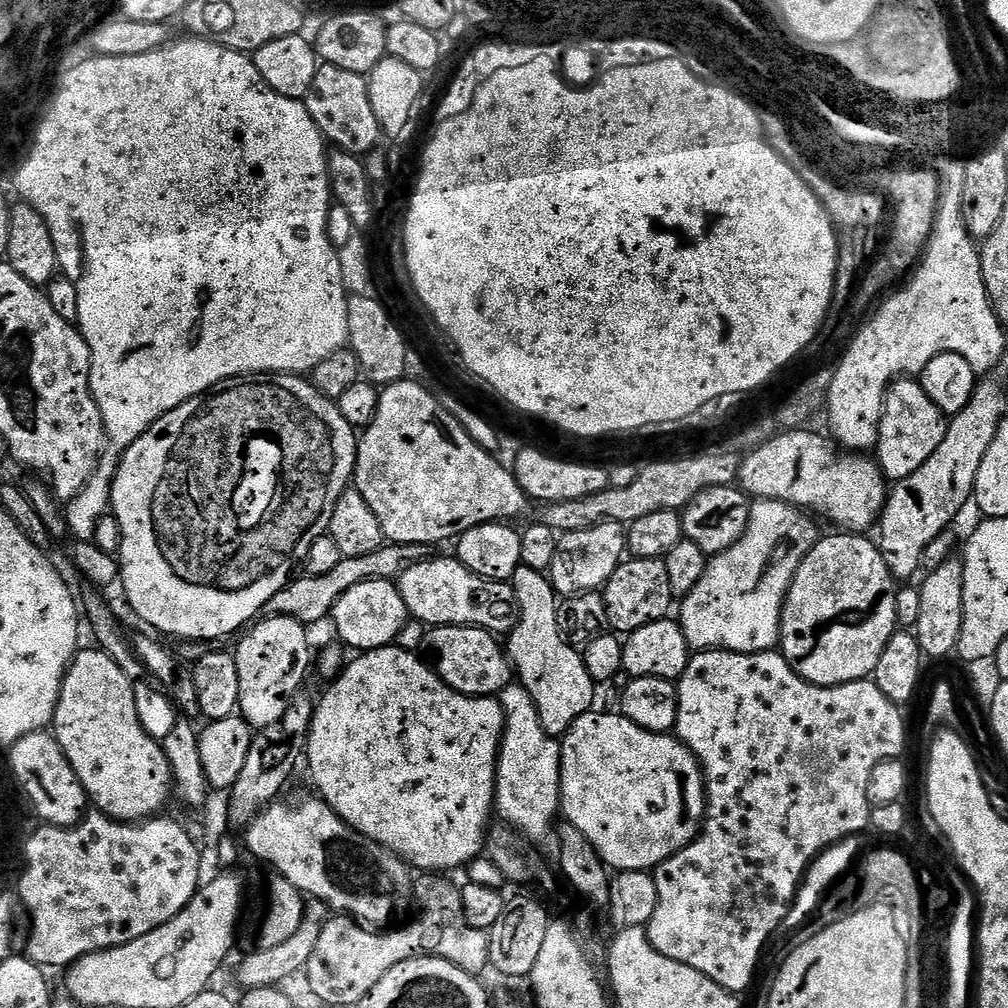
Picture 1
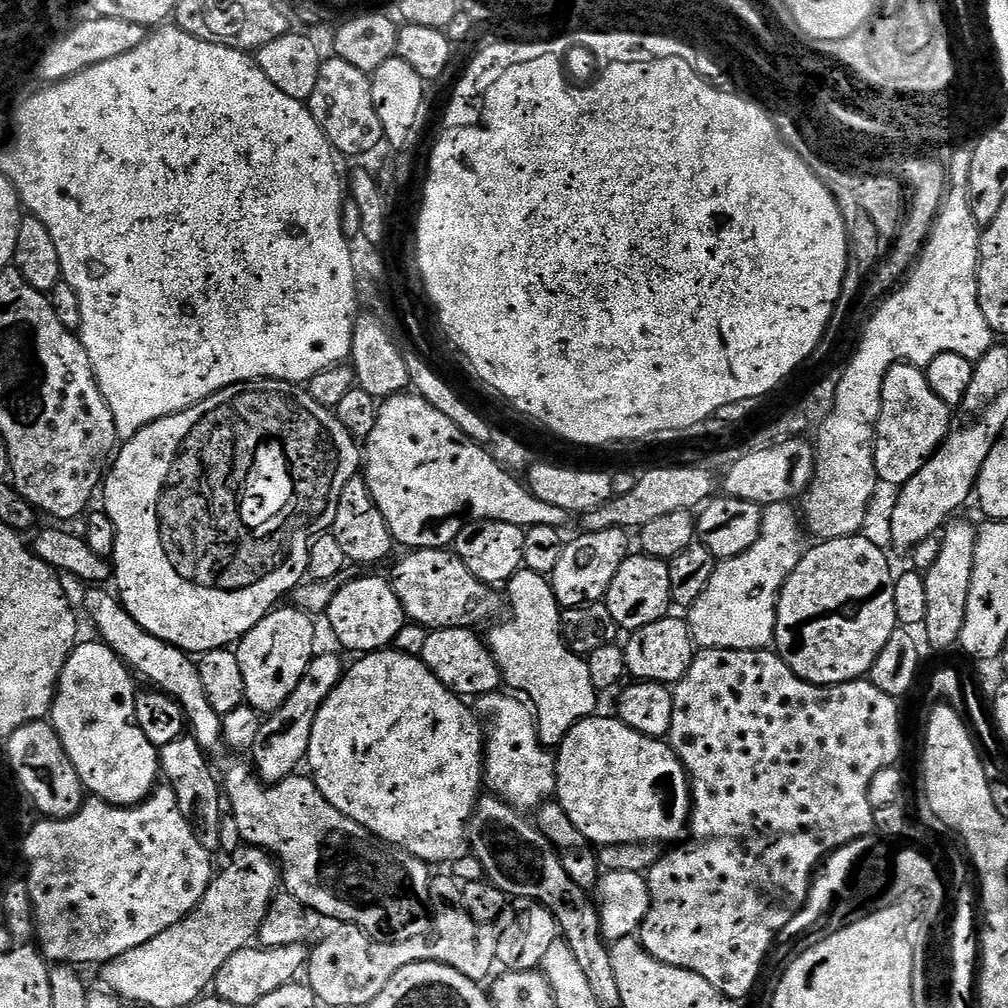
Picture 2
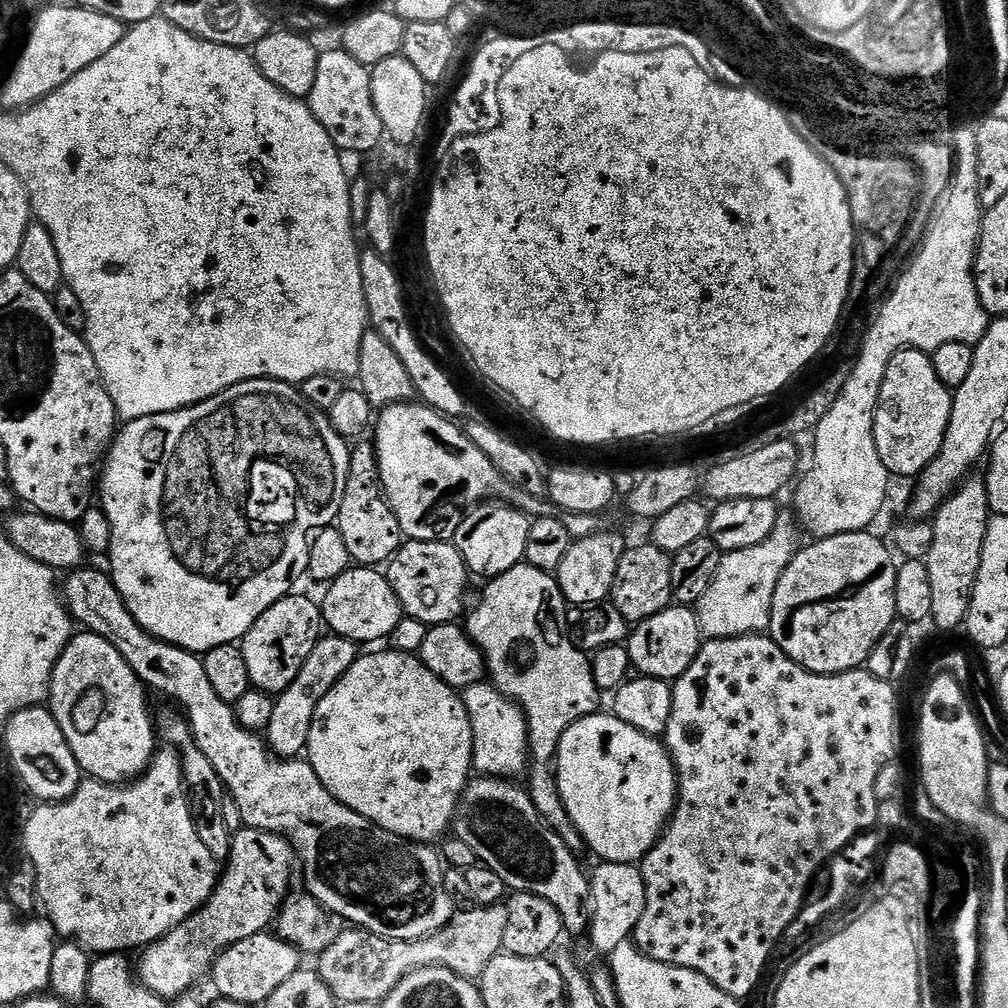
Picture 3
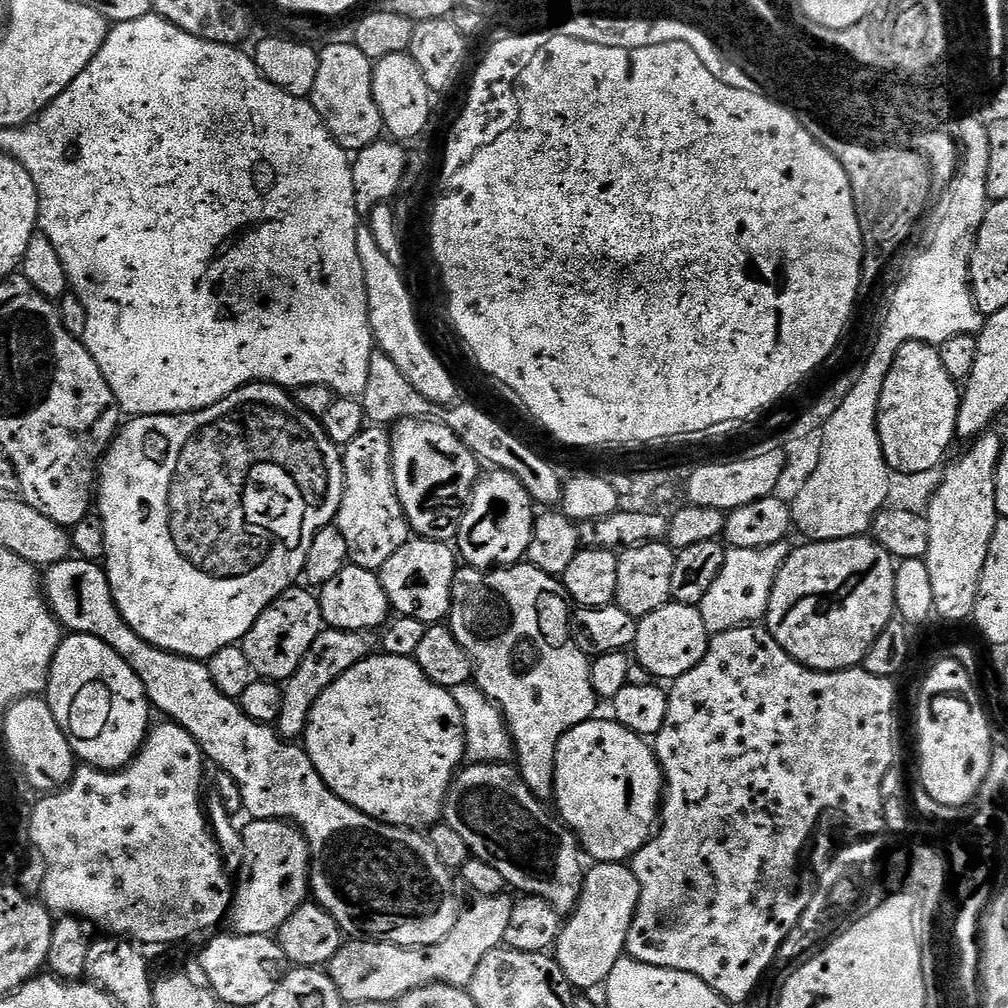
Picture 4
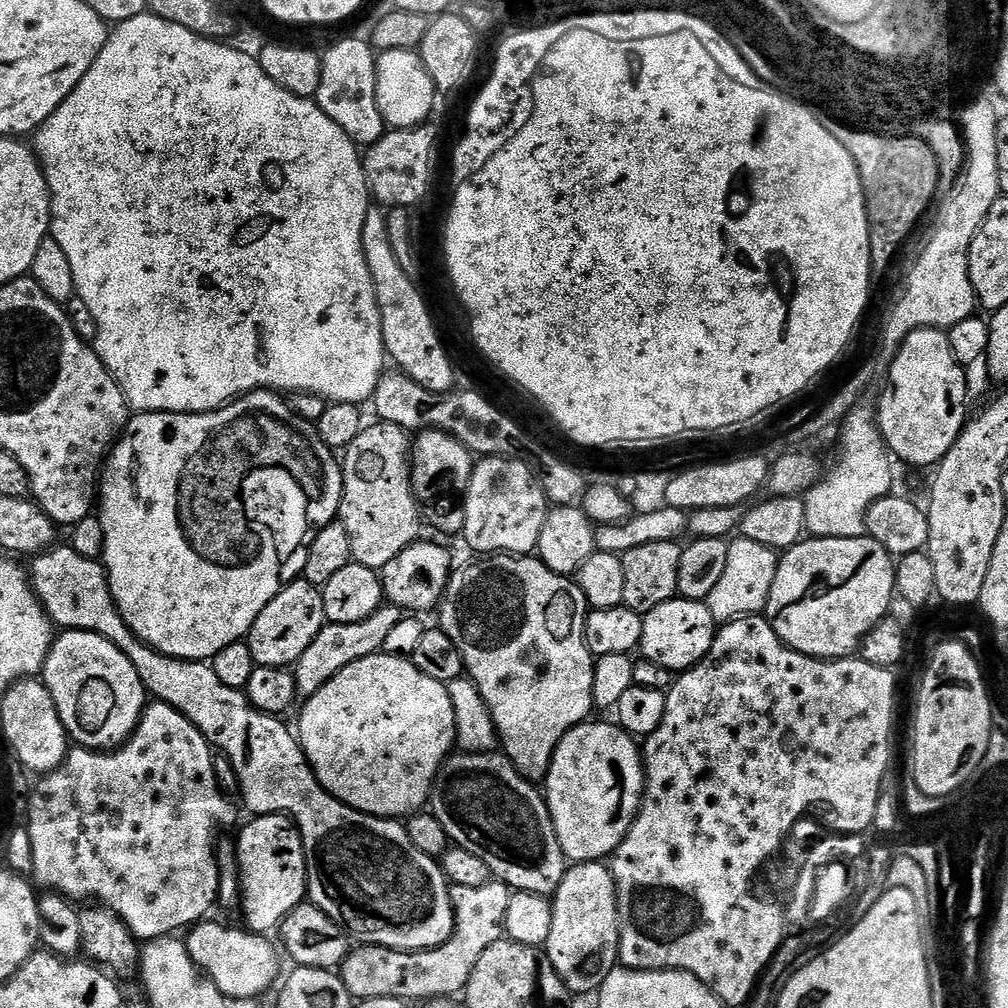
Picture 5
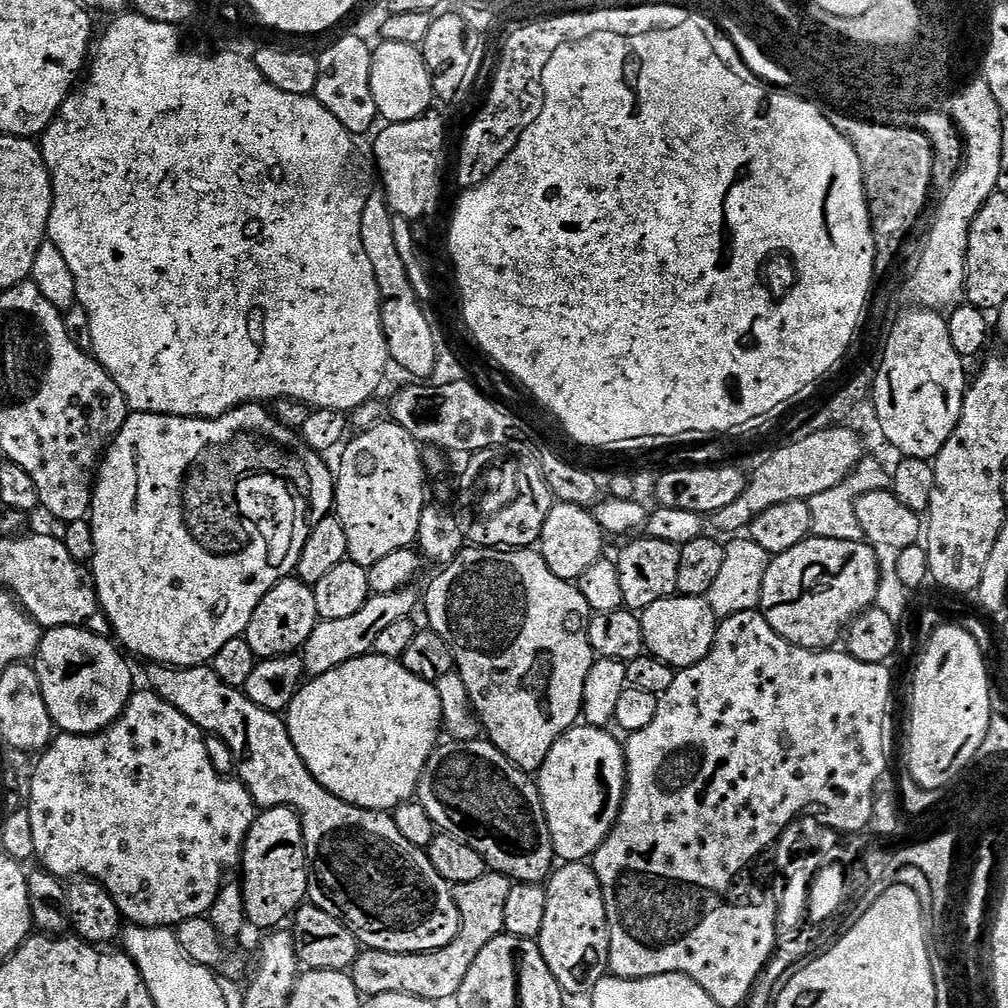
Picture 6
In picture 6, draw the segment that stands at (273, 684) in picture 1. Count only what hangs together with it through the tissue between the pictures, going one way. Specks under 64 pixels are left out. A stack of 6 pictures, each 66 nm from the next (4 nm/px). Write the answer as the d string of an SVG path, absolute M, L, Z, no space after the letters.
M289 578L279 580L266 594L266 598L262 598L243 634L243 639L247 640L250 650L254 650L257 660L291 656L303 649L310 634L314 634L314 626L321 621L312 589L311 584L304 584L298 578Z

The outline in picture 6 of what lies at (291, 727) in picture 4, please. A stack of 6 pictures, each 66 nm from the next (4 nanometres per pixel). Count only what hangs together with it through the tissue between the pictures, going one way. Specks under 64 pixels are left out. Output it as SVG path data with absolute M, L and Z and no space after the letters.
M409 586L401 588L398 592L390 594L382 594L381 596L372 594L362 606L362 610L358 610L358 614L350 614L346 618L334 618L333 620L321 620L319 624L314 626L314 634L310 634L310 638L304 643L302 655L304 658L304 671L309 677L321 676L326 674L326 670L334 670L334 666L338 666L342 662L350 662L354 658L362 658L369 655L375 649L378 642L378 634L382 634L382 630L386 630L386 626L399 620L407 620L413 615L412 611L418 608L418 592L416 596L415 587Z

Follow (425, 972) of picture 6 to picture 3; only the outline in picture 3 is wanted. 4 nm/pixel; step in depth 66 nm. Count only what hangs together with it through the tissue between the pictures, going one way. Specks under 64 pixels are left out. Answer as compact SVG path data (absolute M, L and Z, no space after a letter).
M503 903L490 908L472 906L469 909L469 912L457 911L445 928L422 940L387 940L363 930L347 930L341 936L340 933L333 935L330 946L318 956L322 982L326 982L330 994L341 1005L366 1002L369 1006L376 1006L413 968L439 966L470 981L479 981L486 966L490 966L495 956L501 955L508 909Z

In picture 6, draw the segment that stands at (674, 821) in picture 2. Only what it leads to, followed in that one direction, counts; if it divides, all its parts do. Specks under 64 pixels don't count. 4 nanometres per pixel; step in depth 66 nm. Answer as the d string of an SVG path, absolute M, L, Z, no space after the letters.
M577 726L572 728L569 732L564 732L562 738L558 738L558 742L554 742L550 754L546 754L546 762L540 767L538 783L540 785L542 806L546 814L546 822L550 826L552 845L554 846L557 857L559 857L561 861L584 862L595 856L597 850L602 846L602 842L608 837L610 830L616 825L616 820L620 816L620 808L624 805L624 790L628 786L628 763L624 760L624 744L621 743L621 741L616 741L610 733L611 731L591 726Z

